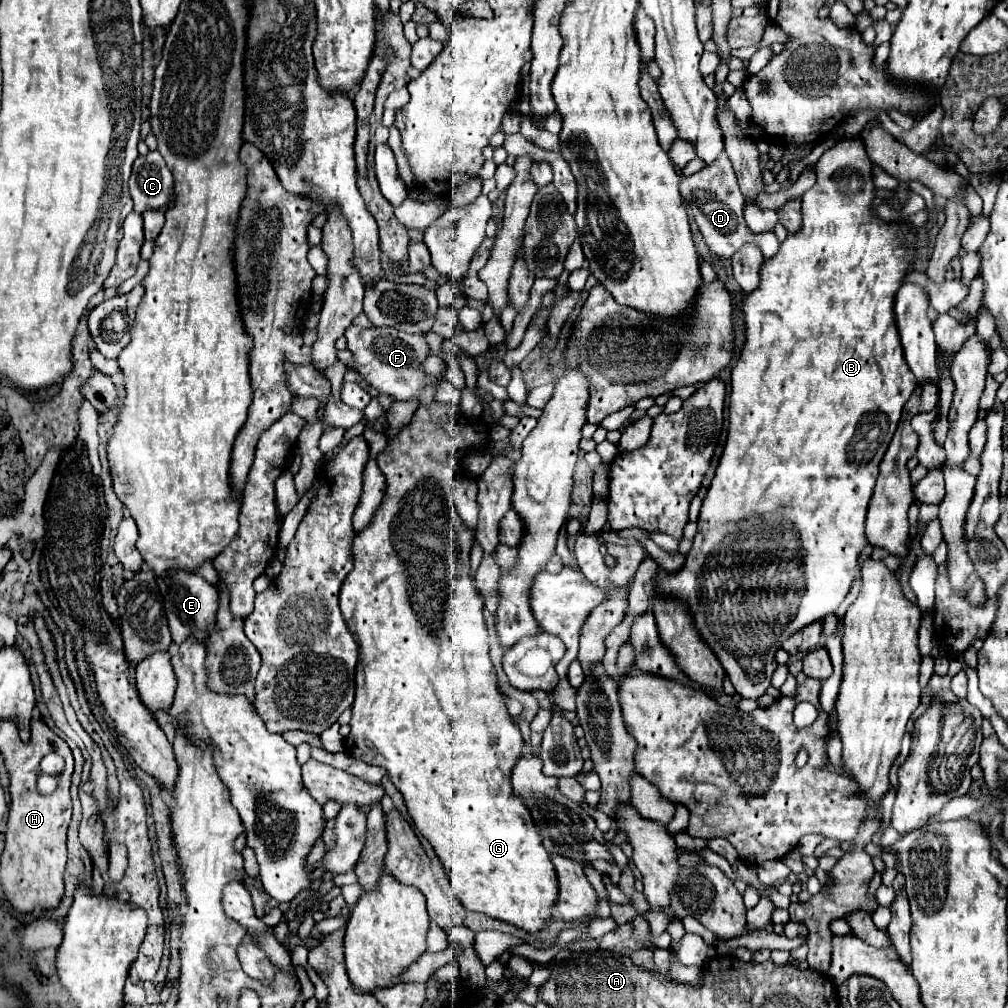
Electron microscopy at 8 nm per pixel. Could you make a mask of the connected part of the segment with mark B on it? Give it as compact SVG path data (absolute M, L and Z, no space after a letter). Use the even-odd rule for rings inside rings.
M859 137L843 139L841 143L825 151L815 163L815 173L817 173L817 183L803 195L801 203L801 213L803 213L801 233L789 235L781 243L779 253L771 259L765 259L761 267L761 283L753 293L745 297L743 303L747 341L731 373L727 441L699 511L699 521L697 521L699 531L693 537L693 545L685 557L683 567L673 573L667 573L661 579L657 577L651 581L655 597L677 599L689 605L697 633L717 655L735 691L745 699L759 699L769 689L771 675L777 667L775 653L781 647L781 643L799 629L807 627L809 623L823 619L827 613L833 613L847 597L851 583L859 573L857 557L861 549L867 545L863 535L863 523L869 499L873 495L877 469L895 433L901 409L905 401L911 397L913 389L917 387L915 377L909 373L905 359L901 357L901 345L897 345L897 329L893 329L893 293L897 293L897 289L901 287L901 279L911 267L909 263L913 263L915 251L909 249L909 245L915 241L915 237L909 235L907 225L885 223L871 211L871 201L875 197L871 181L871 159L867 157L865 145Z

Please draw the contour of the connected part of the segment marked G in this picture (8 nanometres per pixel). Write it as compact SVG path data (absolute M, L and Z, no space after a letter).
M433 403L423 407L423 411L415 411L413 421L403 427L403 431L389 441L387 449L377 457L377 465L383 471L387 479L387 491L381 507L377 509L373 517L373 525L365 527L361 533L357 533L353 541L353 559L355 559L355 569L349 573L349 577L343 581L341 587L341 597L339 597L339 607L343 613L343 619L351 631L351 635L357 639L359 645L359 661L355 670L355 699L351 709L351 733L345 737L345 749L363 759L369 765L381 765L387 769L389 779L393 785L401 791L407 811L419 829L419 833L433 845L437 857L441 859L453 891L461 905L469 911L477 911L483 915L489 915L493 919L505 921L509 925L515 925L531 935L539 935L549 923L551 923L551 909L557 905L559 899L559 883L557 883L557 873L551 863L549 853L545 851L541 843L541 835L535 827L535 821L529 813L529 807L515 797L513 787L511 787L511 773L517 761L523 755L523 737L511 715L507 713L503 705L503 695L497 689L497 677L495 669L489 659L489 645L487 645L487 629L483 621L483 605L481 605L481 595L477 593L475 581L469 577L469 551L473 545L473 535L461 525L457 509L451 501L449 487L451 479L459 471L459 455L471 449L479 449L481 443L487 437L489 425L483 419L459 419L459 415L453 415L449 407L441 403Z

